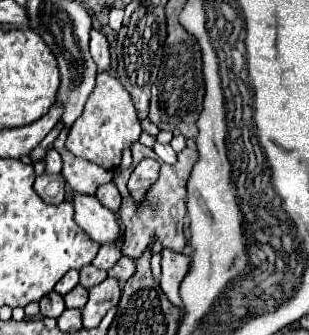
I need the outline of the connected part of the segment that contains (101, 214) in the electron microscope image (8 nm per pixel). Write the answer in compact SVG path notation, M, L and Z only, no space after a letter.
M73 194L75 204L75 222L93 238L99 246L115 244L119 240L121 228L113 212L109 212L95 196Z

